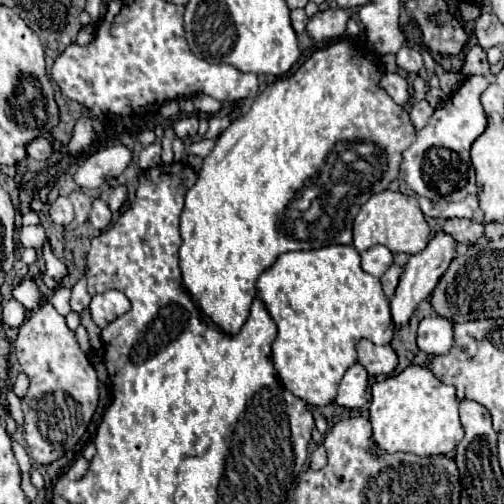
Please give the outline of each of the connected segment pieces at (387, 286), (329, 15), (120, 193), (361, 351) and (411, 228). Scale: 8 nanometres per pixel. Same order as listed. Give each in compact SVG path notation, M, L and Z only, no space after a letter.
M393 264L393 266L391 266L391 268L381 276L381 284L383 284L383 290L385 290L385 296L387 296L387 298L393 296L401 272L403 272L403 268L397 266L397 264Z
M329 8L329 10L317 12L313 18L309 18L309 24L305 30L315 42L337 40L345 34L347 18L349 16L343 8Z
M121 184L121 186L117 186L117 188L113 188L113 192L111 192L111 194L109 194L109 198L107 198L109 208L111 208L113 212L117 212L125 200L127 200L127 188L125 188L123 184Z
M363 338L357 344L357 354L359 354L359 362L367 368L371 378L391 376L397 366L397 354L391 348L391 344L375 346L371 340Z
M379 192L373 194L359 210L355 224L353 224L353 246L363 252L375 244L387 246L393 254L397 252L405 252L405 254L415 254L421 252L425 248L425 244L429 242L429 234L431 228L419 208L417 198L411 198L407 194L401 192Z

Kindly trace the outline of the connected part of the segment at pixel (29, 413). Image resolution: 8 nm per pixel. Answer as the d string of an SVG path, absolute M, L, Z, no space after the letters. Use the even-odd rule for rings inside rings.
M37 310L25 318L13 348L19 364L23 364L23 370L31 378L29 390L21 398L25 416L23 438L35 464L51 464L85 434L99 402L99 380L77 344L75 332L67 328L65 318L57 310Z

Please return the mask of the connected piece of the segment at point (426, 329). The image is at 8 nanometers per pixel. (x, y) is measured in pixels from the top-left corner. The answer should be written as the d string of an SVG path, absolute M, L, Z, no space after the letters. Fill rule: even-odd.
M429 316L419 322L417 346L429 356L447 354L453 346L453 322L441 316Z

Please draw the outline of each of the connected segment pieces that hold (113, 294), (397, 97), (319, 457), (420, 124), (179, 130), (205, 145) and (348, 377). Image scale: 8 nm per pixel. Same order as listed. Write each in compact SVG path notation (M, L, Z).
M109 290L103 294L95 294L91 300L91 316L99 328L105 328L125 312L129 312L129 300L123 292Z
M385 74L381 80L381 86L387 90L387 94L397 102L397 104L407 104L411 94L409 94L409 82L407 78L399 74Z
M319 444L317 450L311 454L311 468L313 468L313 470L319 470L319 468L323 468L325 464L327 464L327 454L325 454L325 448Z
M421 100L421 102L415 102L413 108L411 108L411 120L413 120L413 126L417 130L425 128L425 124L429 122L429 118L433 116L433 108L427 100Z
M187 116L187 118L181 118L173 124L175 128L175 134L179 138L187 138L187 136L193 136L197 134L197 126L199 126L199 118L197 116Z
M201 140L201 142L191 144L191 152L201 156L201 158L205 158L213 150L213 146L215 146L215 140Z
M359 362L353 364L345 372L345 376L339 384L339 394L337 394L335 402L345 408L361 408L367 402L365 400L367 384L369 384L369 376L367 376L365 368Z

